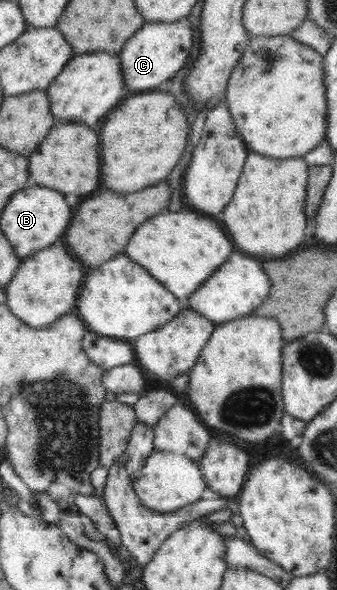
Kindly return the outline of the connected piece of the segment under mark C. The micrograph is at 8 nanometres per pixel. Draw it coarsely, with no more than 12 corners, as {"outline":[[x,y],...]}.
{"outline":[[188,16],[146,22],[117,53],[127,90],[151,90],[191,56]]}

